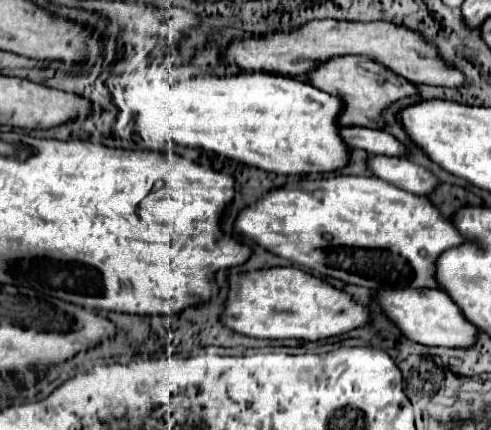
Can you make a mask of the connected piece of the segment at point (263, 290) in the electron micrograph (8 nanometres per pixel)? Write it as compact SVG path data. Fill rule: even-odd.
M297 267L239 273L233 275L231 285L233 295L225 307L223 323L247 337L321 341L365 327L373 321L369 307L359 305L349 293Z

